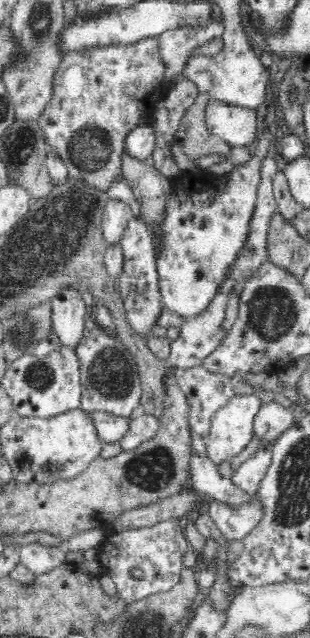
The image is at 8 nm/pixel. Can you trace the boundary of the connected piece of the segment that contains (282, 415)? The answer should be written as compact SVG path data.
M277 402L263 403L254 420L255 434L266 445L279 438L294 421L292 409L283 408Z

